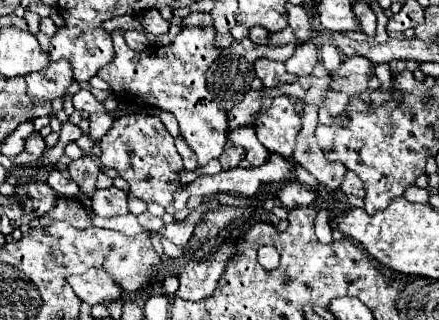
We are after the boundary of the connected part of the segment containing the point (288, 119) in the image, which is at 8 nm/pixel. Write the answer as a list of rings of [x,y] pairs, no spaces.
[[[291,96],[273,98],[271,108],[267,108],[257,124],[257,138],[269,150],[277,152],[283,158],[291,158],[291,150],[295,148],[295,134],[301,130],[301,100]]]

